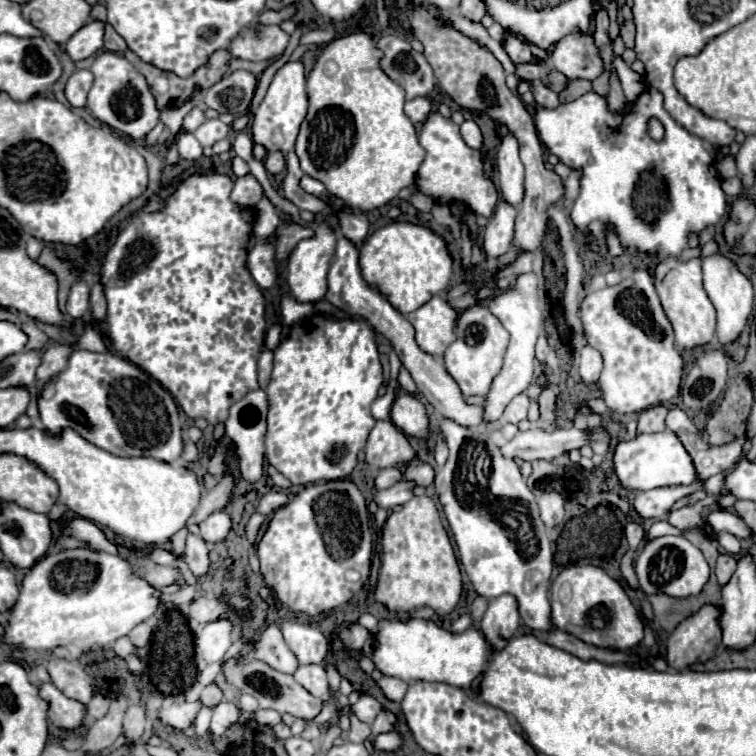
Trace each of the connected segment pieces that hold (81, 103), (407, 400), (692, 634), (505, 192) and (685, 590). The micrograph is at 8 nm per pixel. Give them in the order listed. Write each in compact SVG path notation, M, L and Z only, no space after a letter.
M76 70L68 78L66 88L64 88L64 96L72 108L84 108L86 106L86 96L88 96L88 90L92 88L92 80L94 80L94 76L90 70Z
M396 396L392 406L392 422L408 436L418 440L428 440L430 436L430 420L426 414L426 406L412 396Z
M702 606L694 616L686 618L676 626L676 630L670 634L666 642L666 662L674 670L684 670L694 662L704 662L714 656L714 652L720 646L722 640L722 630L718 626L718 616L720 608L718 606Z
M506 134L498 150L498 176L500 176L500 196L506 204L518 206L524 194L524 166L518 156L518 142L512 134Z
M660 536L650 538L634 564L636 576L640 580L640 590L648 596L652 594L668 594L674 598L686 598L700 594L702 586L708 582L710 566L704 554L684 536Z

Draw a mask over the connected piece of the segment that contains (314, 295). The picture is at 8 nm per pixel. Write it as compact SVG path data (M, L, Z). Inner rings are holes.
M320 222L320 226L314 232L316 232L314 238L302 240L288 260L286 286L296 302L320 302L326 296L326 274L330 268L330 258L334 254L336 238L332 234L332 228L326 222Z

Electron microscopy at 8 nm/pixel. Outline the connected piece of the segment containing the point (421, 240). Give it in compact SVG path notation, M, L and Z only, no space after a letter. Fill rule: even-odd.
M392 222L392 224L384 226L384 228L376 230L372 236L368 236L366 242L360 248L358 264L360 264L360 272L362 272L362 278L366 280L366 284L370 288L378 290L402 314L418 310L432 296L446 290L448 284L450 284L450 276L452 276L452 258L450 258L450 254L446 250L444 240L440 236L432 234L428 228L408 224L408 222Z

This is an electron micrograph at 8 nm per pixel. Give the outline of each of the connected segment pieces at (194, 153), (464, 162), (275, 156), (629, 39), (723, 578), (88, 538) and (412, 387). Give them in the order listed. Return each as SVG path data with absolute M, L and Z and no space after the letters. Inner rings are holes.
M180 134L180 140L176 144L180 158L184 160L198 160L202 156L202 146L192 134Z
M432 112L422 130L420 130L420 146L426 150L426 158L416 174L418 192L430 196L436 204L450 204L450 202L464 202L474 214L490 218L494 214L494 206L498 202L498 190L494 188L492 180L484 176L482 154L462 140L458 126L444 118L438 112Z
M270 152L266 158L264 158L264 166L270 174L280 174L284 168L286 168L286 158L282 152Z
M626 20L624 26L622 26L622 30L620 30L620 36L622 36L626 48L634 48L634 34L636 34L636 30L634 30L634 22Z
M726 554L726 556L720 556L718 558L718 564L716 564L716 576L718 576L718 584L724 586L728 584L728 580L732 578L732 574L736 572L736 558Z
M76 518L76 520L72 520L72 522L64 522L64 532L66 532L68 536L74 536L74 538L82 540L82 542L88 542L90 546L94 546L94 548L98 548L98 550L102 550L102 552L118 554L118 546L116 546L112 540L108 540L108 538L104 536L104 532L102 532L96 524L92 524L90 520Z
M402 366L398 376L398 383L402 390L413 393L417 390L416 384L410 373Z

